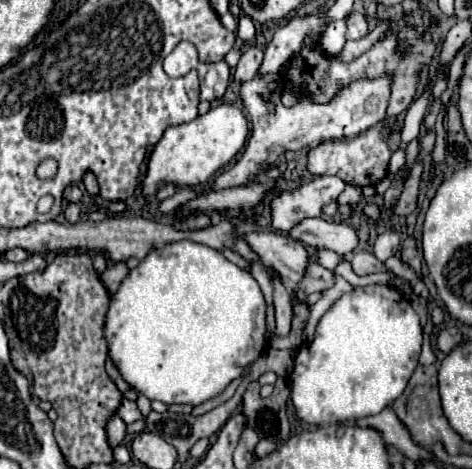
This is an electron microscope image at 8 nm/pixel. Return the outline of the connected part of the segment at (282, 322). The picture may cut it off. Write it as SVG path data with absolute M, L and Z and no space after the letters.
M279 278L273 280L275 286L275 320L277 320L277 336L287 336L291 330L291 300L289 300L289 292L283 286L283 282Z

